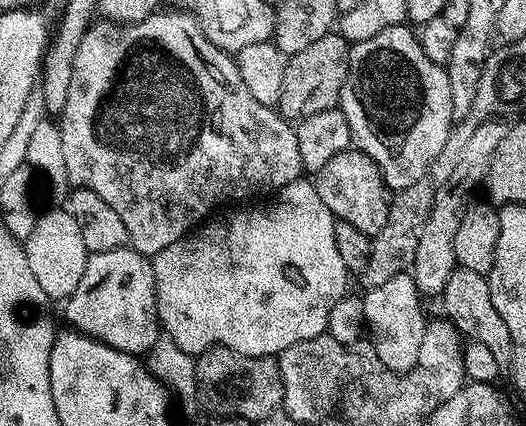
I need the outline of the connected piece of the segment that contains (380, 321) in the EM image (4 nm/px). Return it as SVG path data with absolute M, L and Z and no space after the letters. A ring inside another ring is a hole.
M408 271L398 273L398 277L390 277L383 285L369 287L363 292L365 305L365 321L367 338L372 344L374 353L378 353L378 361L399 375L406 375L416 368L420 362L422 337L426 333L429 320L424 319L424 303L418 285L414 285Z

